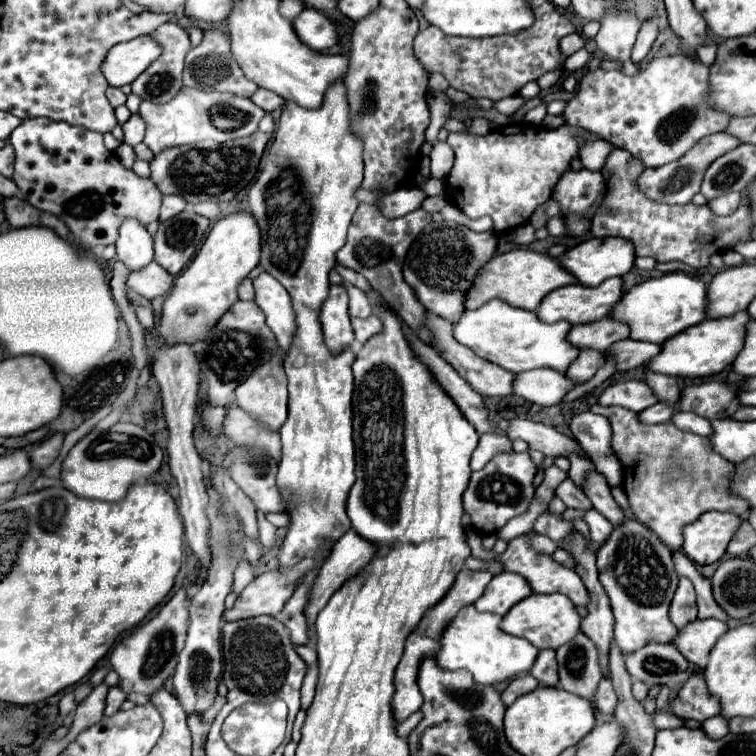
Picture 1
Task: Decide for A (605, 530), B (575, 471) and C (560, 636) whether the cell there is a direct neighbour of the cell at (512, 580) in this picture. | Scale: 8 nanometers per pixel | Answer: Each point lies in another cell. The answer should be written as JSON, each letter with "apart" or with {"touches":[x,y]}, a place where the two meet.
{"A":"apart","B":"apart","C":{"touches":[516,603]}}

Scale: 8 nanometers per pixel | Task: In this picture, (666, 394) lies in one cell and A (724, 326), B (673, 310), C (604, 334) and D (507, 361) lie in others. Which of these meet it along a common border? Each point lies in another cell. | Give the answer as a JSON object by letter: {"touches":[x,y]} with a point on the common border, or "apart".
{"A":{"touches":[661,373]},"B":"apart","C":"apart","D":"apart"}

